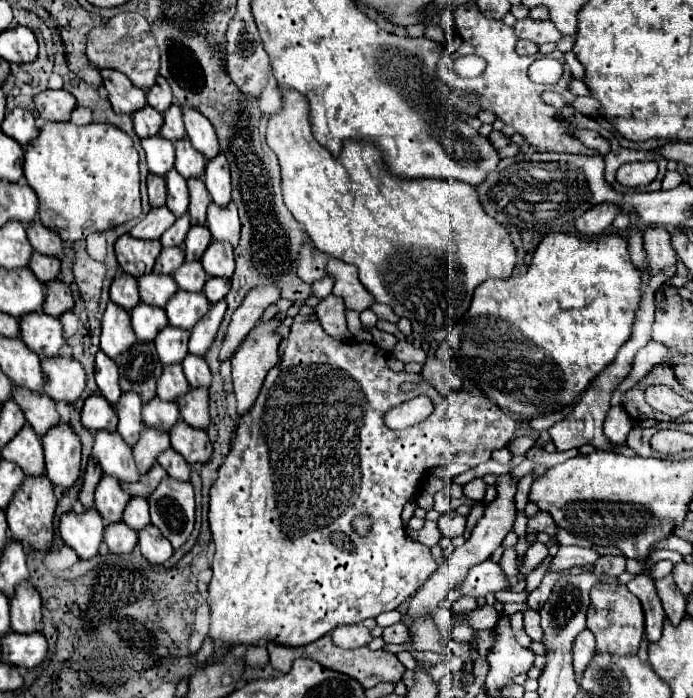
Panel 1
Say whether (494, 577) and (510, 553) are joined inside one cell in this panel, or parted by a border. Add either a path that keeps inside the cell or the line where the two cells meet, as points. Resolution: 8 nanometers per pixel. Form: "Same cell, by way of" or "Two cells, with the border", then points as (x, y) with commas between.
Two cells, with the border (499, 563), (501, 565), (501, 568), (503, 569), (503, 572), (505, 572), (505, 574), (507, 575), (507, 579), (509, 580), (511, 586)

